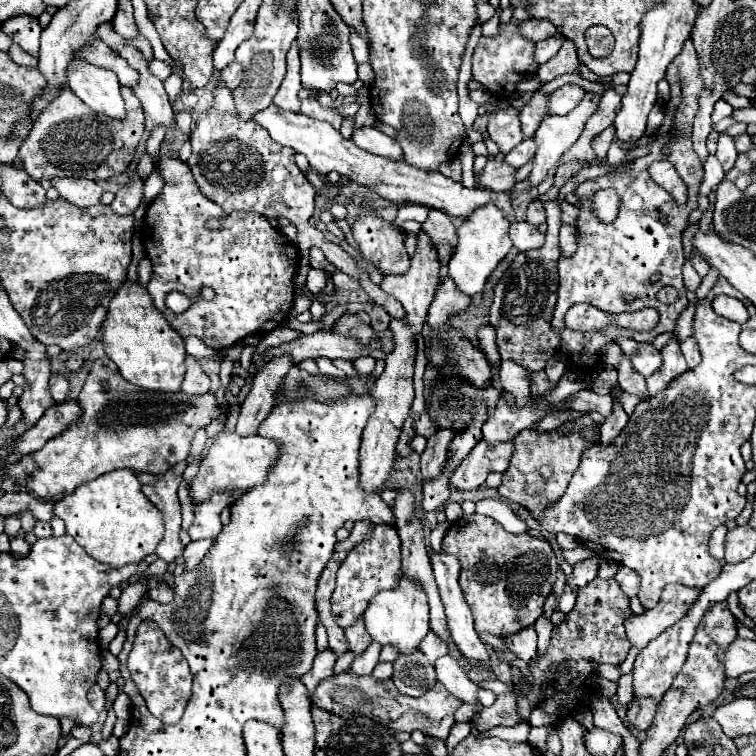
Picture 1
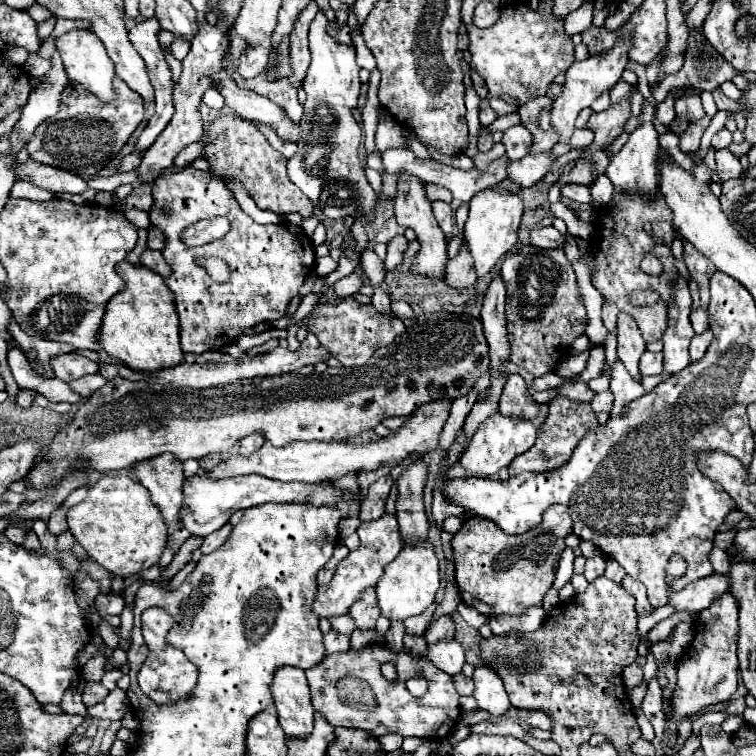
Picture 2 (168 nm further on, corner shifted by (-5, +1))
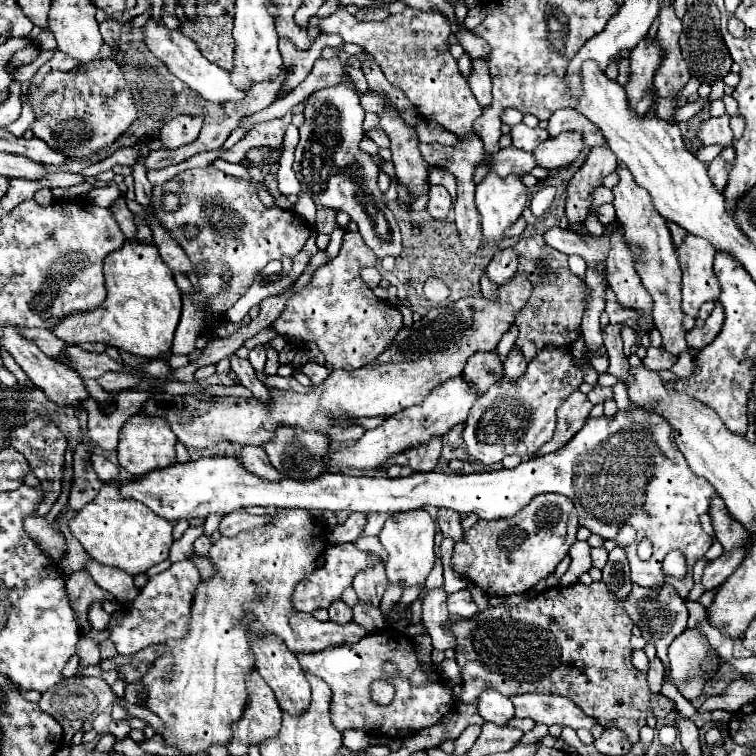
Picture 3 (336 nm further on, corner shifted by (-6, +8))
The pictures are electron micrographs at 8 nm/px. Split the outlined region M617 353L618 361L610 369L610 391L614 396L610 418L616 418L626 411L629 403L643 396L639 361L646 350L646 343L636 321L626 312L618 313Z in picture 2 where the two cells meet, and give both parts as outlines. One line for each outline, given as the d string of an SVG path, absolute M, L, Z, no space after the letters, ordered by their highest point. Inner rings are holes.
M626 312L618 314L616 331L618 360L631 377L640 382L642 375L639 372L639 361L646 350L646 343L633 317Z
M615 362L610 369L610 391L614 396L610 418L616 418L626 411L629 403L643 396L644 388L641 382L635 381L626 368L619 362Z

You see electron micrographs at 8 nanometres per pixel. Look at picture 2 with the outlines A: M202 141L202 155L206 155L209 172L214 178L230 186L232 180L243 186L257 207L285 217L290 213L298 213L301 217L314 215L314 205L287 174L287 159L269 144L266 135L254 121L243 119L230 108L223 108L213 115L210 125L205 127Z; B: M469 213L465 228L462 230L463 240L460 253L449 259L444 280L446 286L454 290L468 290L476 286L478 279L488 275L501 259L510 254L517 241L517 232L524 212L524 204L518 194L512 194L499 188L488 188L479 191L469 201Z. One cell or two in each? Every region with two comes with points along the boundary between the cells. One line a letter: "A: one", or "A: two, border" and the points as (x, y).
A: one
B: two, border (464, 242), (473, 261), (473, 270), (477, 280)

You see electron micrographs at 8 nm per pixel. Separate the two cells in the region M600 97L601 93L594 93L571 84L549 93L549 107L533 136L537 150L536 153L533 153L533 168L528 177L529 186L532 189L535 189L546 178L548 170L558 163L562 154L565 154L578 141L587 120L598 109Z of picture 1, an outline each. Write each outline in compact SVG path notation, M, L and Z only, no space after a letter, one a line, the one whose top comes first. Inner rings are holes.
M568 84L554 92L549 93L549 107L547 115L567 115L571 112L580 100L583 100L586 89Z
M586 89L583 100L574 107L567 115L544 115L542 122L538 126L533 140L536 141L537 150L533 153L533 168L529 173L530 187L535 189L542 182L552 167L554 167L570 147L578 141L580 134L584 130L587 120L594 115L598 109L601 93L594 93Z

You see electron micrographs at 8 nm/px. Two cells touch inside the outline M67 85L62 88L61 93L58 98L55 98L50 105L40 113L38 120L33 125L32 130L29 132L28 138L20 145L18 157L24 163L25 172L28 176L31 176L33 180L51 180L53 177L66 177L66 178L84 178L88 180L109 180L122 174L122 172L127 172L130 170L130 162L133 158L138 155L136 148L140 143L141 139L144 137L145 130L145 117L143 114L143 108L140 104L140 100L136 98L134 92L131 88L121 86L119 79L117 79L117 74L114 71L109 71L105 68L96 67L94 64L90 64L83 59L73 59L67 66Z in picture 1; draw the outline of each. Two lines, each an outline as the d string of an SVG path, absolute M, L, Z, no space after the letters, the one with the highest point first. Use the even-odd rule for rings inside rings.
M73 59L67 66L66 75L66 87L89 108L112 119L124 119L125 103L114 71L96 67L83 59Z
M121 86L121 95L125 103L124 119L112 119L100 115L84 104L69 87L64 87L58 98L40 113L38 120L29 132L28 138L20 145L18 157L24 163L25 172L33 180L51 180L53 177L84 178L88 180L109 180L130 170L130 162L138 155L136 148L144 137L145 117L140 100L131 88Z

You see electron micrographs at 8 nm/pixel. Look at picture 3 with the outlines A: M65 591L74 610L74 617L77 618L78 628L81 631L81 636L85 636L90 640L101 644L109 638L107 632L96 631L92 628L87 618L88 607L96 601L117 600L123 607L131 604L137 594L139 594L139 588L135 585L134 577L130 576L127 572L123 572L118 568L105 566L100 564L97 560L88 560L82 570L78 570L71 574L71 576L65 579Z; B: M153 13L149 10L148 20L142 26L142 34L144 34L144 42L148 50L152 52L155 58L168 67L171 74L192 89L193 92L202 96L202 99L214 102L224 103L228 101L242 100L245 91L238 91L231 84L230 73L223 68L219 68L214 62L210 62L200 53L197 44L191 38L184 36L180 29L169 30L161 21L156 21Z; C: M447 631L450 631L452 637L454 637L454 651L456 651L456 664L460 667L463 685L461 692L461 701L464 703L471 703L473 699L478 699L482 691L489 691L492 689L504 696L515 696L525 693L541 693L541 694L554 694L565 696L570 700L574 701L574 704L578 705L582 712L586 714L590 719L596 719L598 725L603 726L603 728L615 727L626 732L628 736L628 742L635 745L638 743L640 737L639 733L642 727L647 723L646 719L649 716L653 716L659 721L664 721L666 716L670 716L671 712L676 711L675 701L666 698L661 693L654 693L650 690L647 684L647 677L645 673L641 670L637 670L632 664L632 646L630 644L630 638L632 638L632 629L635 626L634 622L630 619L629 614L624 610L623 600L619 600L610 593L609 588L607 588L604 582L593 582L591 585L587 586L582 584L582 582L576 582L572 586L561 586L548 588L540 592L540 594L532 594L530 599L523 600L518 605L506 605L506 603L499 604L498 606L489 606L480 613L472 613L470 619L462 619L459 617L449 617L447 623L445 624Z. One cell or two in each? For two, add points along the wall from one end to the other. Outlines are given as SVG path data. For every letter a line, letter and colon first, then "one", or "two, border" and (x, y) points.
A: two, border (83, 569), (98, 586), (105, 589), (113, 598)
B: one
C: one

